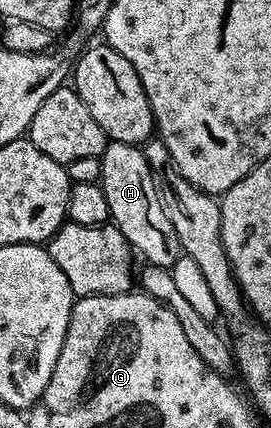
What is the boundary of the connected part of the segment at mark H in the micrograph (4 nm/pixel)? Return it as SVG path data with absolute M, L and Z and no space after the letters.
M110 141L101 153L100 185L107 196L107 208L112 225L123 232L130 247L138 255L145 257L150 266L171 268L183 257L179 236L175 236L175 227L167 220L163 204L159 200L157 179L145 159L141 146L132 146L122 142Z

